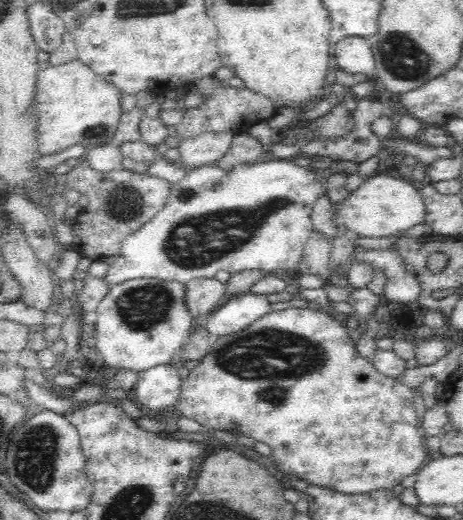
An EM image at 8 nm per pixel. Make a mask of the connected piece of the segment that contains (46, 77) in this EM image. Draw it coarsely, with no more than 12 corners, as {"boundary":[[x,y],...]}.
{"boundary":[[78,57],[37,75],[41,152],[114,145],[121,88]]}

